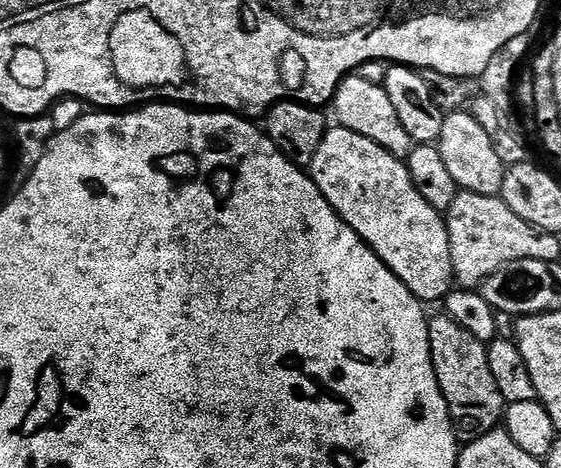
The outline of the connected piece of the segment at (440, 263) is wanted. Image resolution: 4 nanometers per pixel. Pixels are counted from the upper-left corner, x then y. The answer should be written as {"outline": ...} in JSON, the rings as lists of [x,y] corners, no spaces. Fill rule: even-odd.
{"outline":[[[331,127],[321,139],[317,155],[313,155],[309,176],[321,195],[325,195],[325,199],[341,215],[341,219],[349,223],[357,235],[361,235],[364,243],[390,267],[401,283],[405,283],[405,287],[409,287],[416,299],[424,303],[442,302],[456,288],[453,255],[449,251],[449,231],[444,214],[425,203],[421,191],[417,191],[406,164],[400,158],[385,151],[385,147],[373,143],[373,139],[357,135],[357,131]]]}

